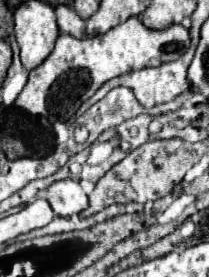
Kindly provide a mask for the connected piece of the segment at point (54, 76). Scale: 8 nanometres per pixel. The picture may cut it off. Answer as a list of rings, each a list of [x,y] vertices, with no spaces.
[[[136,16],[94,38],[78,40],[60,34],[52,54],[30,72],[24,90],[16,98],[16,106],[34,116],[44,116],[50,122],[66,122],[74,116],[76,108],[110,78],[128,74],[130,70],[178,60],[188,50],[188,44],[190,36],[182,24],[172,24],[164,30],[150,30]]]

